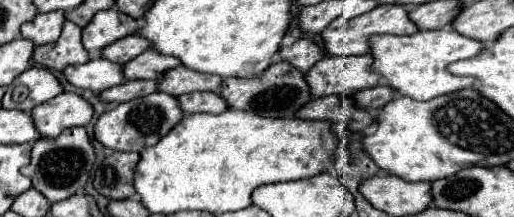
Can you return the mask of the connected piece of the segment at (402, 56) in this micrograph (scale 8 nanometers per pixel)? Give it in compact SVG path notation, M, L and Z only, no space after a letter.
M438 29L438 31L418 31L406 37L394 35L372 35L370 37L370 55L374 57L372 71L378 71L386 83L400 95L428 101L440 95L448 95L466 87L474 87L474 79L456 77L446 71L446 67L460 59L470 59L482 51L482 43L458 35L454 29Z

